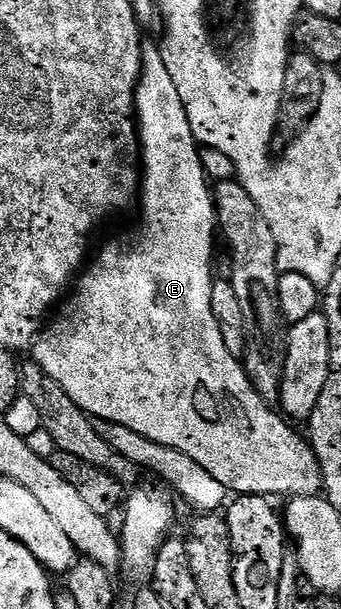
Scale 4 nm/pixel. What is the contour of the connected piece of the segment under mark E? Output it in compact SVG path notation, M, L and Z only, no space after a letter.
M146 43L142 46L142 74L138 80L138 90L134 93L134 105L136 108L136 137L140 142L142 233L136 234L131 241L114 241L99 251L98 262L94 266L91 264L77 278L76 288L69 294L69 297L71 296L70 302L68 302L68 297L65 304L61 306L61 309L63 308L62 317L56 318L57 316L55 316L39 333L38 340L32 346L33 364L40 366L52 379L56 379L56 383L60 383L60 387L64 387L64 391L68 391L72 403L79 405L84 412L90 414L91 418L98 421L111 421L120 427L128 427L128 431L136 431L140 435L144 435L144 439L152 439L164 447L184 451L184 455L196 459L196 463L200 463L200 467L204 467L204 471L208 471L208 475L212 475L219 483L224 483L224 487L231 494L271 495L270 493L283 493L283 498L286 499L321 494L323 492L322 472L309 440L303 434L301 437L293 429L294 425L281 412L273 413L270 410L273 408L258 394L253 383L250 382L243 362L231 355L228 347L224 347L224 335L220 335L220 323L216 319L216 315L212 315L212 287L216 280L216 274L214 274L216 214L214 212L212 185L201 165L200 146L194 140L194 132L188 123L188 115L184 111L184 103L180 103L180 94L176 92L176 83L172 83L172 75L168 72L168 63L164 63L161 48L157 44Z

